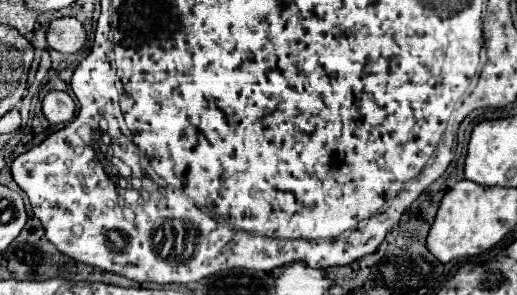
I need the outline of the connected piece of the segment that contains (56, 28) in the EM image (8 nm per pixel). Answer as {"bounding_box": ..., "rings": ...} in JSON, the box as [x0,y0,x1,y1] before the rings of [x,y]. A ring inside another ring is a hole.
{"bounding_box":[46,18,86,54],"rings":[[[58,18],[50,24],[46,40],[48,46],[54,50],[64,54],[74,54],[86,44],[84,26],[76,18]]]}

